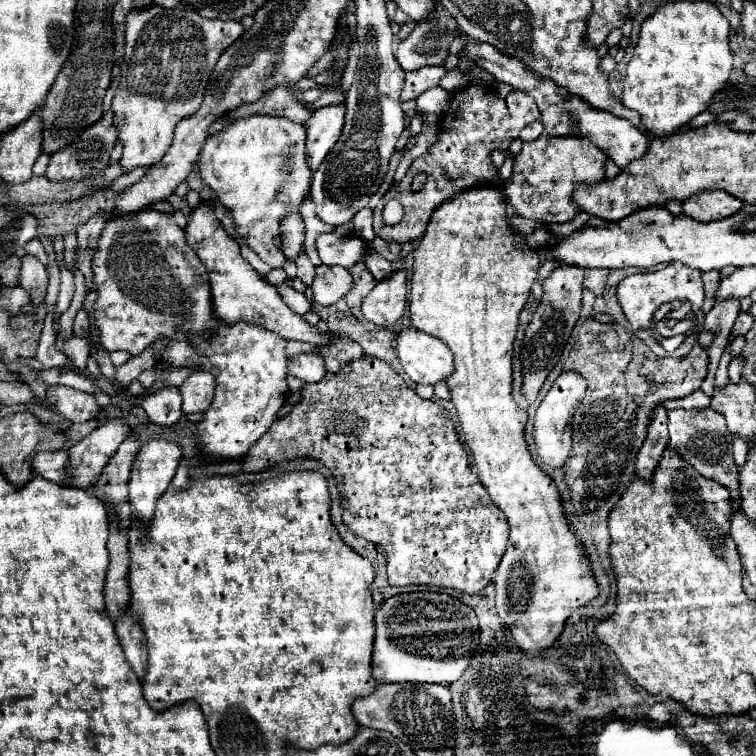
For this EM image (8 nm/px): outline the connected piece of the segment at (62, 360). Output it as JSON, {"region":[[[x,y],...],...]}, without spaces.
{"region":[[[51,313],[45,319],[45,327],[41,333],[41,341],[39,341],[39,349],[37,349],[37,361],[43,363],[45,369],[49,367],[65,367],[69,365],[69,359],[55,349],[55,333],[53,333],[53,325],[51,325]]]}

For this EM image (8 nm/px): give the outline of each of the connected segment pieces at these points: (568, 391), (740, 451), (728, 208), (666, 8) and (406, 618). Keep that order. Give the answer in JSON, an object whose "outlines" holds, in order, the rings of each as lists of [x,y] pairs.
{"outlines":[[[[563,371],[553,387],[549,389],[549,393],[545,395],[545,399],[541,401],[539,409],[537,409],[537,417],[535,417],[535,431],[533,431],[533,439],[537,445],[537,453],[539,457],[553,469],[563,467],[567,463],[567,459],[571,457],[571,427],[573,427],[573,415],[579,407],[579,403],[583,401],[587,391],[587,381],[577,373],[577,371]]],[[[734,436],[732,445],[735,463],[741,469],[746,462],[748,445],[739,436]]],[[[703,191],[687,201],[683,201],[683,213],[695,221],[717,221],[723,217],[731,217],[743,207],[743,201],[731,197],[725,191]]],[[[677,1],[659,7],[641,27],[627,67],[621,103],[641,115],[643,131],[667,137],[707,111],[713,95],[727,87],[733,69],[729,21],[709,1]]],[[[431,591],[401,593],[387,599],[375,615],[375,649],[373,649],[373,677],[379,683],[455,683],[463,677],[471,657],[479,651],[479,621],[475,611],[463,601]]]]}

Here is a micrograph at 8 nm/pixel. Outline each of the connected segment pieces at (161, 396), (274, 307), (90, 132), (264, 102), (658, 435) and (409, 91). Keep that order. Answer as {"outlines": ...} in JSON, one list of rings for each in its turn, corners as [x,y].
{"outlines":[[[[163,387],[149,395],[147,399],[140,399],[135,404],[140,405],[147,411],[151,423],[161,427],[175,425],[183,411],[181,411],[181,395],[177,387]]],[[[207,203],[197,207],[191,213],[185,235],[187,235],[187,243],[197,251],[199,259],[205,263],[205,267],[209,271],[213,307],[215,307],[217,317],[221,317],[221,321],[227,321],[229,325],[239,319],[259,321],[265,325],[265,329],[271,329],[273,333],[277,333],[281,337],[305,341],[315,347],[327,347],[335,339],[333,331],[323,331],[323,337],[321,337],[317,327],[311,327],[309,323],[305,323],[305,319],[301,315],[293,313],[285,305],[285,301],[279,297],[279,293],[273,285],[269,285],[265,279],[257,277],[257,271],[241,257],[239,245],[235,243],[233,237],[229,237],[225,233],[225,229],[221,229],[219,221],[213,215],[213,209]]],[[[109,113],[109,115],[101,117],[93,127],[85,129],[83,131],[83,139],[75,141],[73,145],[65,147],[63,151],[51,155],[45,175],[51,181],[73,181],[73,183],[77,183],[77,181],[89,179],[95,173],[105,169],[105,165],[109,161],[109,155],[111,155],[111,149],[113,149],[115,143],[117,143],[117,129],[113,125],[113,113]]],[[[277,87],[273,89],[271,93],[267,93],[265,97],[261,97],[257,103],[251,103],[251,105],[243,105],[231,113],[225,115],[225,119],[243,119],[243,117],[249,117],[249,115],[273,115],[273,117],[289,117],[291,121],[297,121],[297,123],[305,123],[313,111],[309,111],[303,103],[299,103],[295,99],[295,95],[289,91],[289,87]]],[[[657,407],[649,425],[649,433],[647,439],[639,451],[637,457],[637,475],[643,481],[651,481],[653,473],[659,465],[659,459],[663,455],[663,451],[669,445],[669,431],[667,431],[667,409],[665,407]]],[[[425,67],[419,71],[409,71],[407,79],[405,79],[405,87],[401,93],[401,101],[409,101],[409,99],[417,99],[425,89],[435,87],[441,77],[447,73],[445,67]]]]}

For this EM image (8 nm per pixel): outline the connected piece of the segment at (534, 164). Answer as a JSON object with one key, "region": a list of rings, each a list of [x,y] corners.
{"region":[[[543,135],[535,141],[523,143],[523,151],[513,163],[513,175],[505,183],[505,197],[513,203],[513,215],[535,219],[543,223],[565,223],[581,213],[573,201],[573,191],[587,183],[599,183],[605,177],[607,155],[587,139],[551,137]]]}

